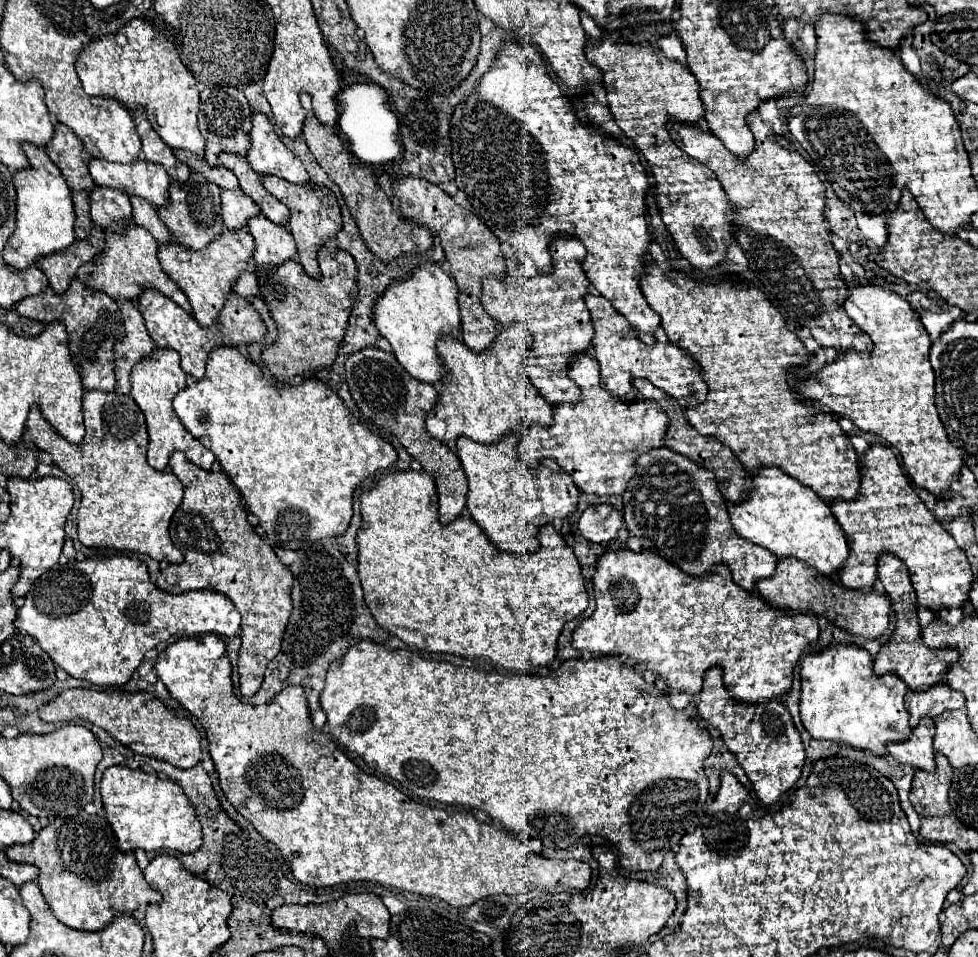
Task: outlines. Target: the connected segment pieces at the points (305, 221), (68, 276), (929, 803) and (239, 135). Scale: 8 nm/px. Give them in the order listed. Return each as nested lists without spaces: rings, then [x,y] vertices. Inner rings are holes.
[[[262,178],[264,188],[276,196],[282,204],[286,204],[290,208],[290,230],[292,236],[296,240],[296,248],[298,248],[298,256],[300,256],[300,264],[304,266],[306,274],[310,278],[320,278],[320,264],[318,264],[318,250],[320,246],[324,246],[326,240],[334,238],[340,230],[342,230],[342,218],[340,218],[340,206],[334,198],[334,194],[328,188],[316,186],[316,184],[308,184],[308,186],[292,186],[290,182],[284,182],[282,178]]]
[[[94,226],[88,240],[76,240],[68,250],[52,254],[52,258],[44,258],[44,262],[40,262],[40,268],[46,274],[50,288],[56,294],[64,294],[78,268],[82,264],[92,262],[102,250],[104,250],[104,230]]]
[[[936,754],[934,774],[916,770],[910,788],[910,802],[920,818],[936,818],[952,814],[952,808],[948,804],[950,782],[952,782],[952,766],[944,758],[944,754]]]
[[[228,86],[204,88],[200,92],[200,114],[198,114],[198,128],[206,140],[206,156],[204,160],[210,166],[220,166],[220,154],[232,152],[246,156],[250,150],[250,130],[252,130],[252,110],[246,96]]]

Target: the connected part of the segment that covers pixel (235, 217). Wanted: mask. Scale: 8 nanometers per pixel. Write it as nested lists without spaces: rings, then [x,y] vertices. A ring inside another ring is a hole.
[[[222,192],[222,218],[228,230],[242,230],[248,220],[260,214],[260,208],[242,192]]]

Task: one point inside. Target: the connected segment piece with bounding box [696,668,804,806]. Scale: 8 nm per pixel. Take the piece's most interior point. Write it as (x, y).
(763, 739)

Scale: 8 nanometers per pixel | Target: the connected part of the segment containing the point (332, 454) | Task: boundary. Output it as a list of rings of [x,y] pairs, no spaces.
[[[238,348],[212,350],[204,380],[176,394],[174,410],[184,428],[216,456],[248,510],[260,520],[266,538],[284,550],[302,550],[322,538],[342,536],[352,518],[354,490],[368,476],[396,464],[396,450],[362,426],[326,384],[312,380],[298,386],[272,384],[260,366],[244,358]]]

